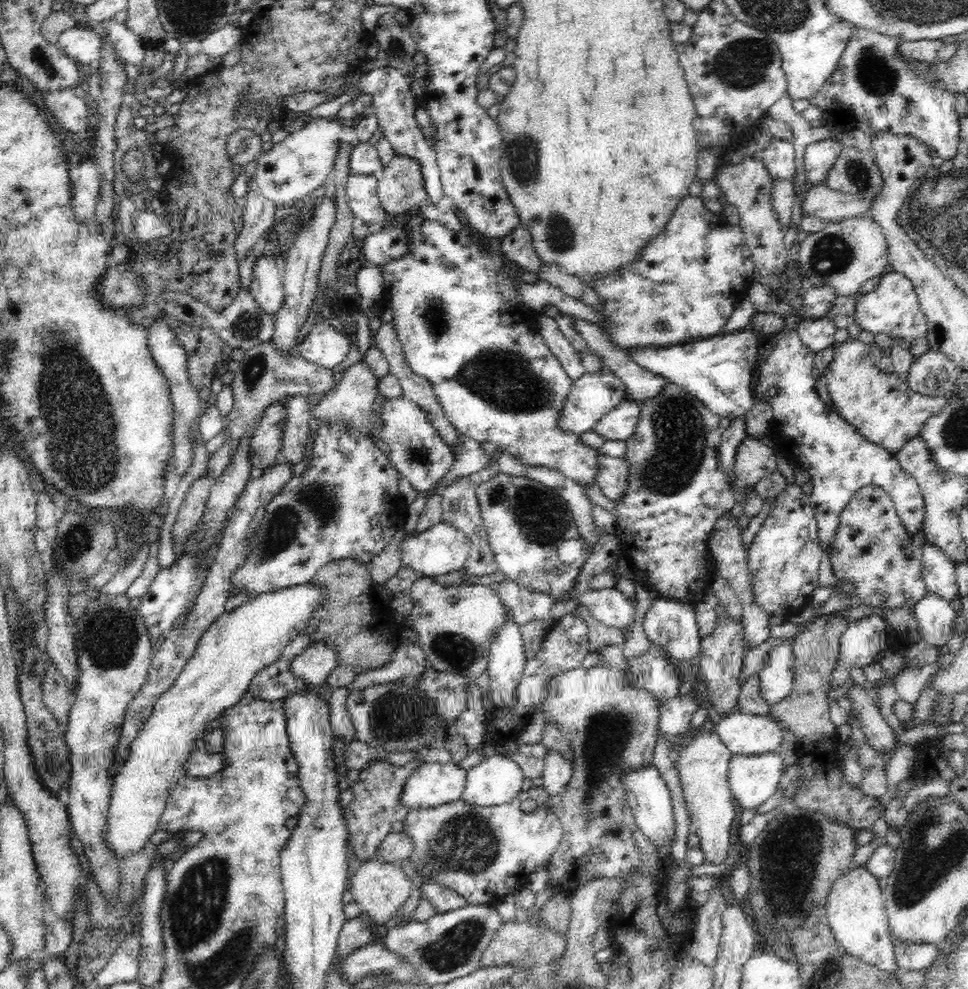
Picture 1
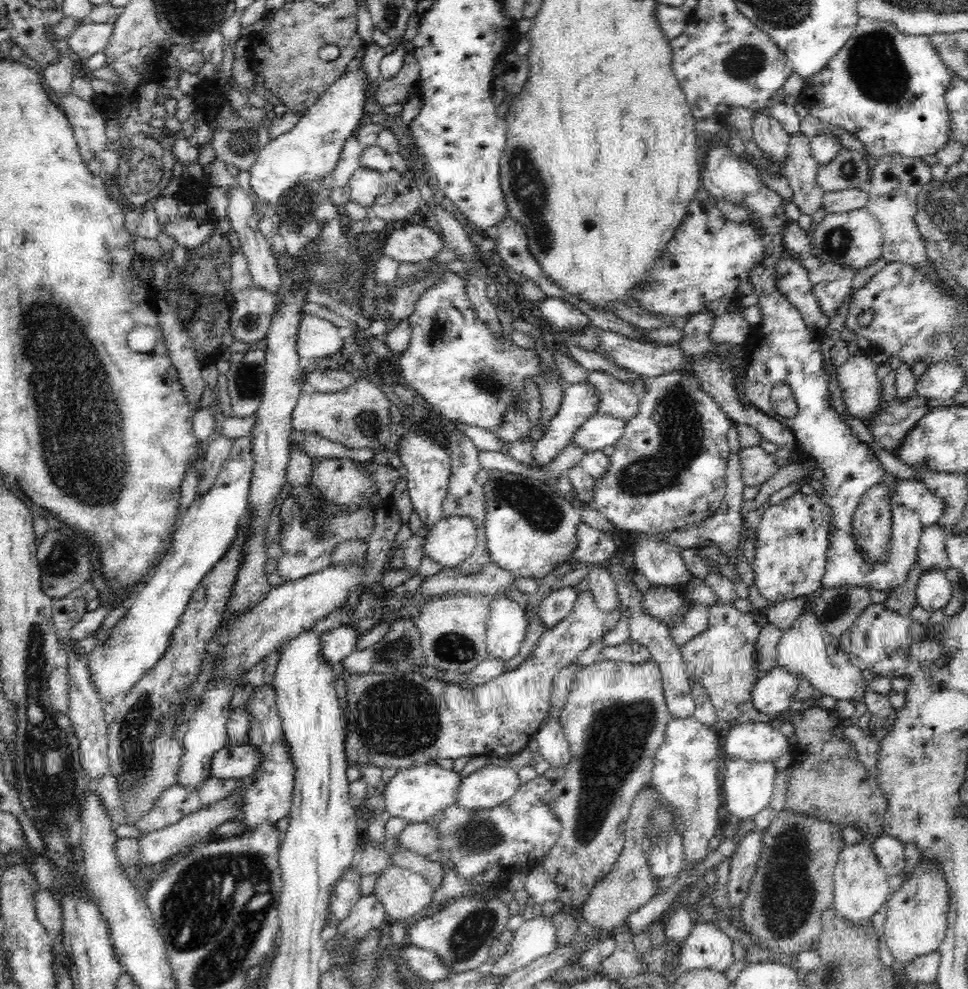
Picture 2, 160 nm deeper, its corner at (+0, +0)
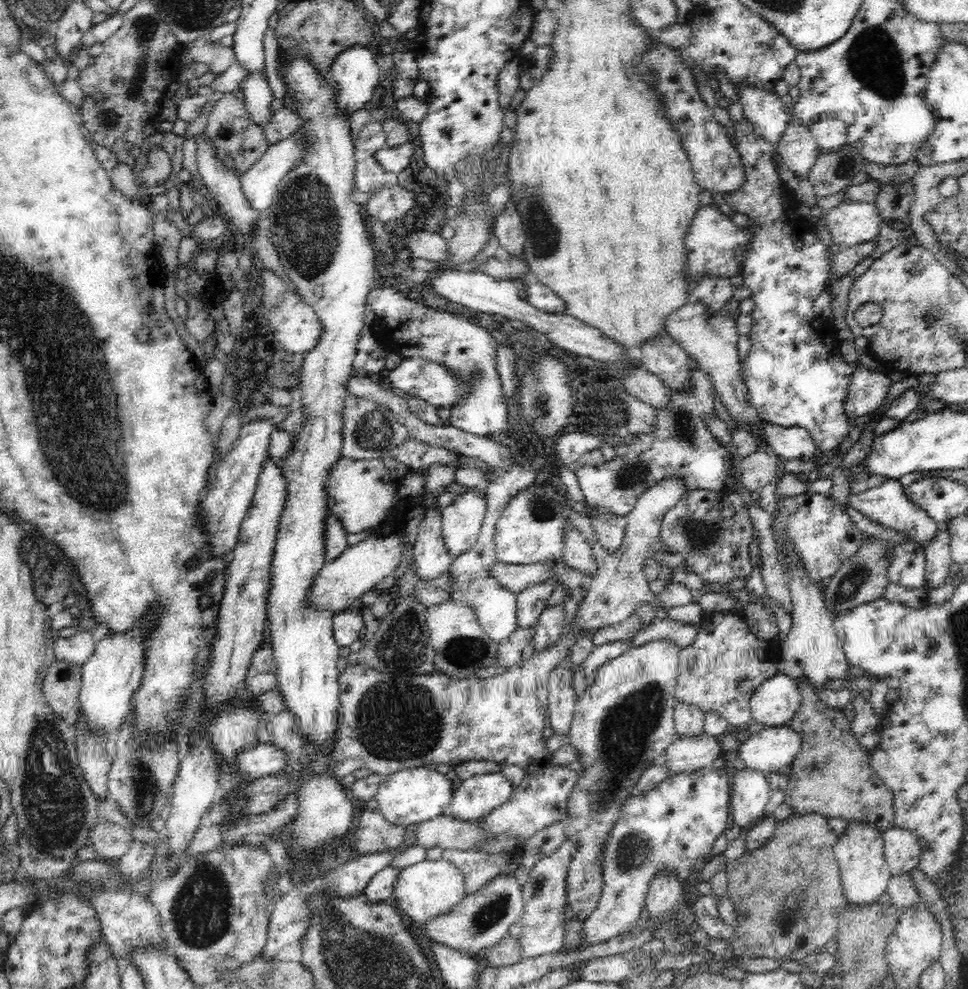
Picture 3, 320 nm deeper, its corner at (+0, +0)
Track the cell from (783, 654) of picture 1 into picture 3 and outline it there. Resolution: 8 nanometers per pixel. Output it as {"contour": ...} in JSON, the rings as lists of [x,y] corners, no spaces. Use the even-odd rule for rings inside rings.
{"contour":[[[778,673],[768,680],[764,680],[756,689],[751,698],[751,720],[764,727],[788,726],[795,717],[796,711],[800,708],[802,691],[799,689],[798,680]]]}

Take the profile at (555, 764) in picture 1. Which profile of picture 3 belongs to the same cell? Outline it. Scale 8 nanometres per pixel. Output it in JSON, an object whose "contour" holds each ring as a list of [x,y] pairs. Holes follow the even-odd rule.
{"contour":[[[570,655],[549,674],[547,722],[557,736],[569,736],[577,696],[573,691]]]}

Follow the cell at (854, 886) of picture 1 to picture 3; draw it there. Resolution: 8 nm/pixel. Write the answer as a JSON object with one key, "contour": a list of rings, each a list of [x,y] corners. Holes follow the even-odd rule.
{"contour":[[[850,821],[844,832],[838,835],[833,853],[839,866],[847,903],[864,906],[878,901],[880,895],[887,891],[892,874],[885,862],[882,834],[880,829],[866,821]]]}

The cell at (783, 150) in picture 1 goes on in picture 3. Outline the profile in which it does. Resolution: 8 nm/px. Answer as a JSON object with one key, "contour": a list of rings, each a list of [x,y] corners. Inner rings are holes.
{"contour":[[[740,85],[735,89],[744,108],[745,119],[753,123],[761,138],[777,145],[790,120],[778,93],[750,85]]]}

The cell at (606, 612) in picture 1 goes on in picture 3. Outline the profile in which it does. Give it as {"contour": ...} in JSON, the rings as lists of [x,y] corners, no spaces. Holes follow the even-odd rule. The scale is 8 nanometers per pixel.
{"contour":[[[570,517],[565,518],[564,552],[559,561],[566,566],[589,574],[593,578],[596,572],[596,559],[592,547],[586,542],[584,534],[572,525]]]}

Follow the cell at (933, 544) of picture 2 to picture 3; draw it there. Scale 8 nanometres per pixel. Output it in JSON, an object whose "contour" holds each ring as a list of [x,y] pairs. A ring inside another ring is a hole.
{"contour":[[[880,479],[876,480],[872,487],[864,492],[848,496],[848,502],[852,508],[858,510],[876,524],[881,524],[886,528],[893,528],[899,533],[907,535],[910,539],[925,547],[936,534],[939,522],[928,516],[928,513],[920,509],[916,503],[908,499],[904,487],[900,481],[896,479]]]}

